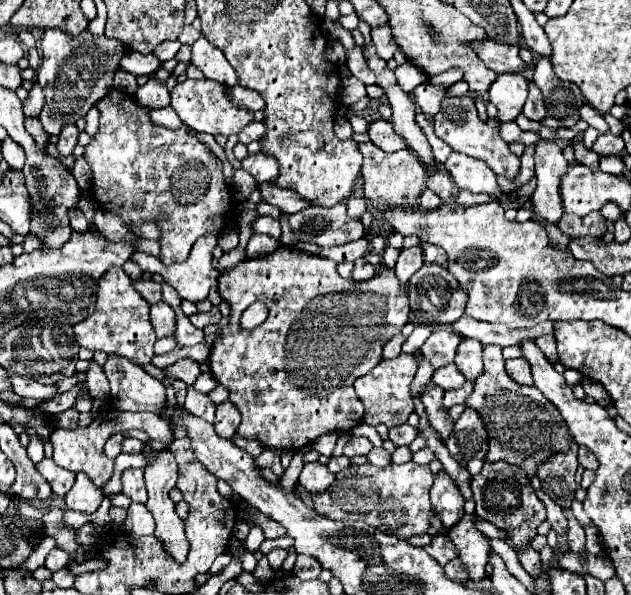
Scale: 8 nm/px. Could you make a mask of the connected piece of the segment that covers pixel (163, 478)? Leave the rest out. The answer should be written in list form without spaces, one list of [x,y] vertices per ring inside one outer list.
[[[145,444],[143,450],[147,452],[151,464],[145,468],[145,484],[149,490],[149,500],[147,500],[147,508],[153,514],[157,528],[155,528],[155,536],[161,540],[165,552],[169,552],[169,556],[173,556],[177,562],[185,562],[185,556],[189,554],[189,542],[185,538],[185,526],[183,520],[177,516],[175,512],[175,504],[169,498],[169,490],[175,486],[177,482],[177,464],[171,452],[159,452],[157,456],[153,456],[153,450]]]

